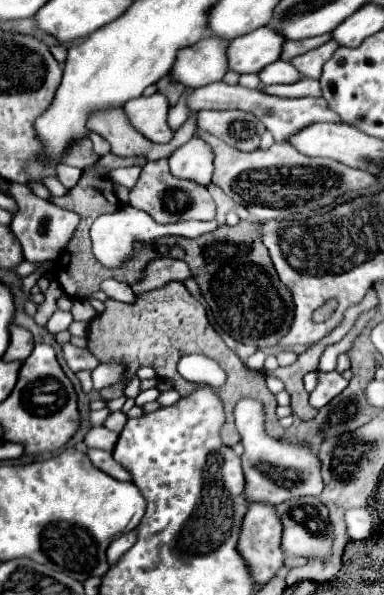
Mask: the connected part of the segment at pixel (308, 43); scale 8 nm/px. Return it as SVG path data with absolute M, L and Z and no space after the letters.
M331 32L323 34L323 36L315 36L315 38L303 38L303 40L287 40L287 46L283 46L283 54L281 60L291 60L303 52L309 52L317 46L321 46L323 42L331 40Z

